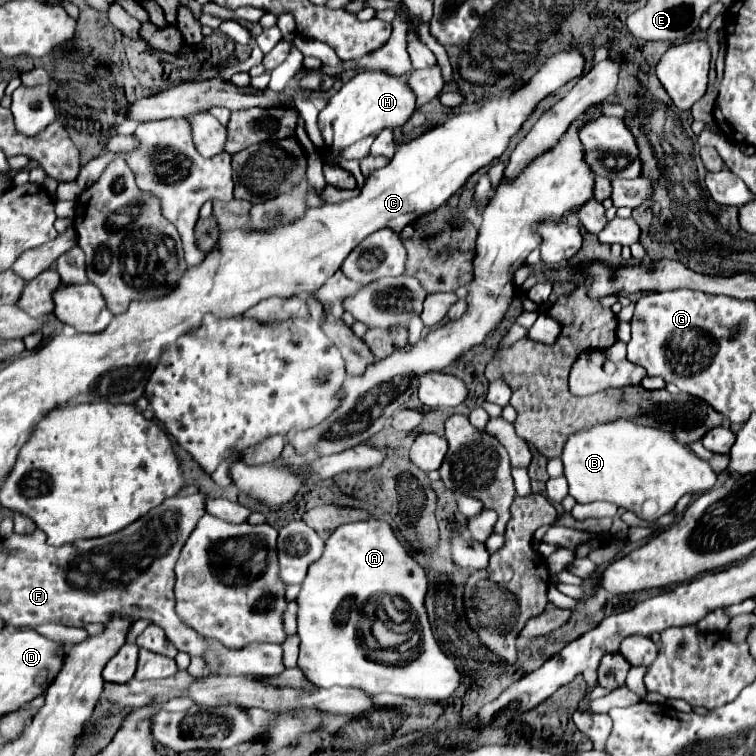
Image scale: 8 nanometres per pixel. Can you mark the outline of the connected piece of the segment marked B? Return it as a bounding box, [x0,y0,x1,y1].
[561,419,715,521]

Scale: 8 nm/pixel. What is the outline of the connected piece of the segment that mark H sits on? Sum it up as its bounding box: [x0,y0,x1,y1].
[319,71,415,147]

